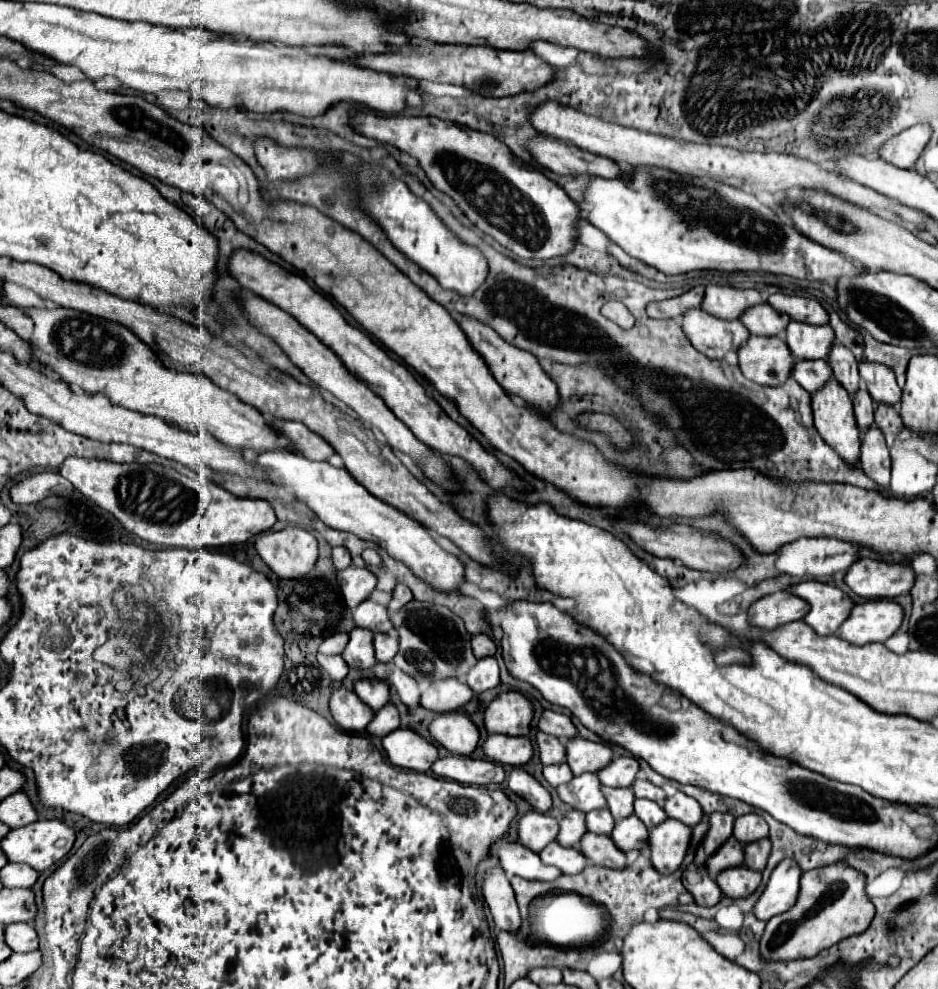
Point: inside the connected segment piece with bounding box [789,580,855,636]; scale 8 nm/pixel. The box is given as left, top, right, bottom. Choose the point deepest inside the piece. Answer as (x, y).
(829, 606)

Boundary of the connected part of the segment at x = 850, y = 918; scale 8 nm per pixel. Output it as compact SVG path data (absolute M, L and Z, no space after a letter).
M847 862L803 872L797 904L767 922L761 938L761 956L765 960L811 958L835 942L867 930L873 916L875 908L865 894L865 874L859 874L859 870L847 866Z

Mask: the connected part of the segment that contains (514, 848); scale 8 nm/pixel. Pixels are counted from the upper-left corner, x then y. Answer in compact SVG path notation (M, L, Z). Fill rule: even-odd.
M501 842L497 856L509 876L521 876L527 880L555 880L561 876L557 868L545 866L537 852L521 846L519 842Z

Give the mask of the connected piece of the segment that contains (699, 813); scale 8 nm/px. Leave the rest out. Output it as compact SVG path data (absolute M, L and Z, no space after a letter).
M679 792L673 798L667 798L663 810L667 812L669 818L675 818L675 820L687 824L687 826L695 826L703 818L703 808L699 806L699 802L685 796L683 792Z

